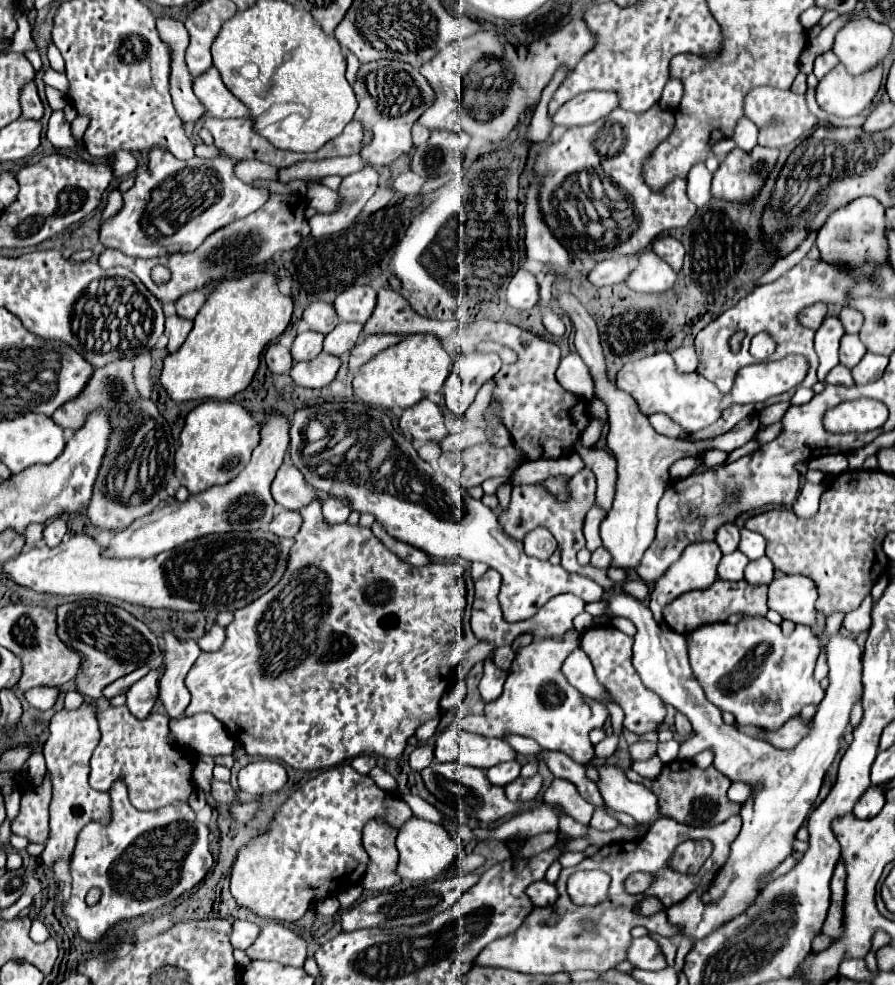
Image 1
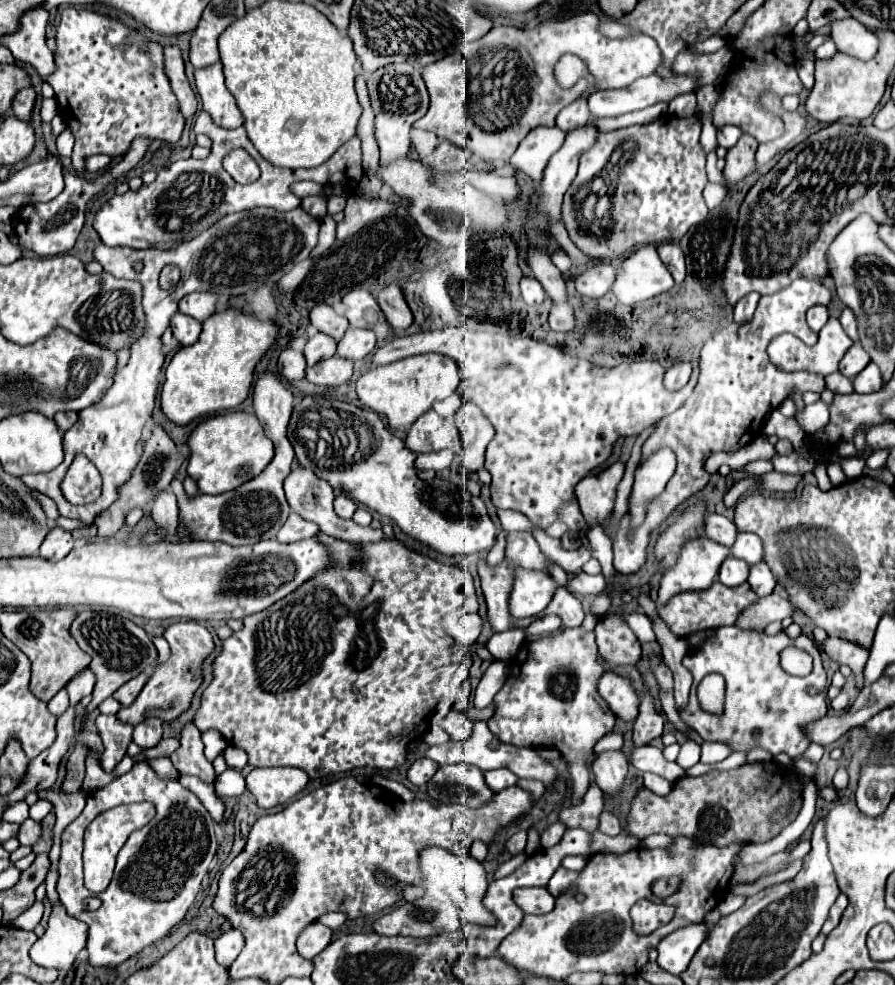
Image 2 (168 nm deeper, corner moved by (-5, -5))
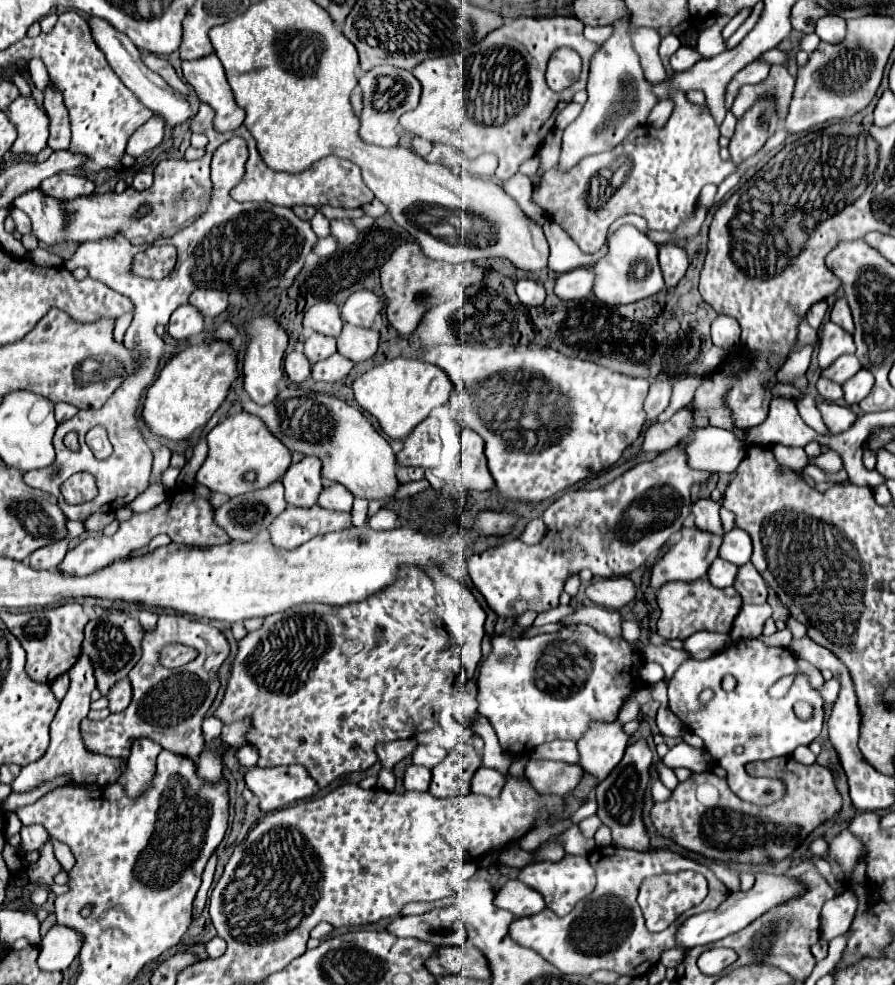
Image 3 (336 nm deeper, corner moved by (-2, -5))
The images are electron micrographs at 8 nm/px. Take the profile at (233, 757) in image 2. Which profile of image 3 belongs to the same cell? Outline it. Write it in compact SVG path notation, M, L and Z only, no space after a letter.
M245 745L245 747L241 747L239 751L237 751L237 759L239 759L239 763L241 765L245 765L245 767L255 767L257 765L257 749L253 747L253 745Z

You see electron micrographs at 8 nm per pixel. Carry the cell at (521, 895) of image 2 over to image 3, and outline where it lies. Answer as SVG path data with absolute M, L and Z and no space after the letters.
M507 881L497 891L493 903L501 909L511 911L515 917L535 915L545 909L541 893L533 891L531 887L525 887L525 883L521 883L521 881Z

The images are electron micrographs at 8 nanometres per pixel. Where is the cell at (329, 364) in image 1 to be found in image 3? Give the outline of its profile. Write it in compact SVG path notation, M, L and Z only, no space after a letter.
M335 353L319 363L313 365L313 371L311 371L311 377L315 381L327 381L327 383L335 383L343 377L349 375L349 371L353 369L353 361L349 361L347 357Z

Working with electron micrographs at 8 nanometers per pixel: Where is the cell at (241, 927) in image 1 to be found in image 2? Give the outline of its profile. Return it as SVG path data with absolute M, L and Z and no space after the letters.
M236 929L226 931L216 939L216 961L228 967L228 963L232 963L238 957L242 947L244 947L244 935Z

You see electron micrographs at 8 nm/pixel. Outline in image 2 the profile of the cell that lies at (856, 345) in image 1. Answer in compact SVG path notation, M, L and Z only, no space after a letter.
M856 341L848 351L846 351L846 355L842 357L842 361L840 361L840 373L842 375L848 375L850 379L852 377L856 377L866 365L870 363L870 355L860 347L860 343Z

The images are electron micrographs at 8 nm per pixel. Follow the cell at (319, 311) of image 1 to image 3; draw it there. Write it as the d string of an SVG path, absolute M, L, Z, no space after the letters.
M319 301L305 313L303 325L311 327L317 333L337 337L341 333L341 327L343 327L339 307L331 301Z

